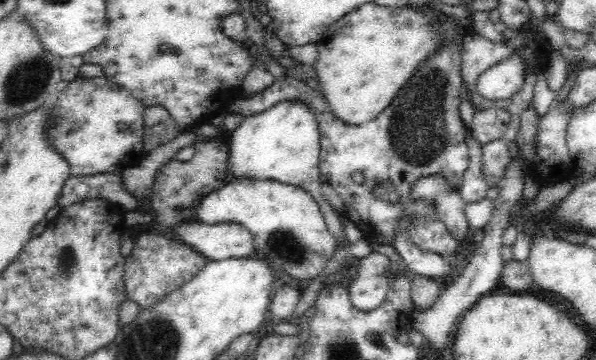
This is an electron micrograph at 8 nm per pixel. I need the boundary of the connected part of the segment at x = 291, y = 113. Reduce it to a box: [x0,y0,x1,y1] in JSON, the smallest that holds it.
[229,101,350,319]

